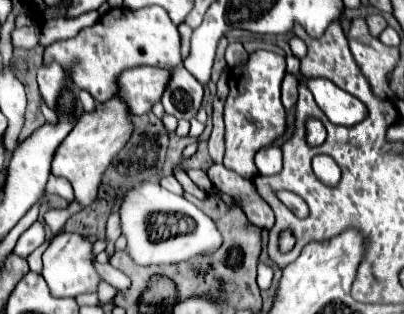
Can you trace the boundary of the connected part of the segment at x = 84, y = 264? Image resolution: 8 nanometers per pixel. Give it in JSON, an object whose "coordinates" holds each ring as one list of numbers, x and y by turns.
{"coordinates":[[57,234,47,250,43,252,43,270,41,276,45,278,53,296,79,296,85,292,97,292,99,274,93,268,93,252,91,242,83,240,79,234]]}

